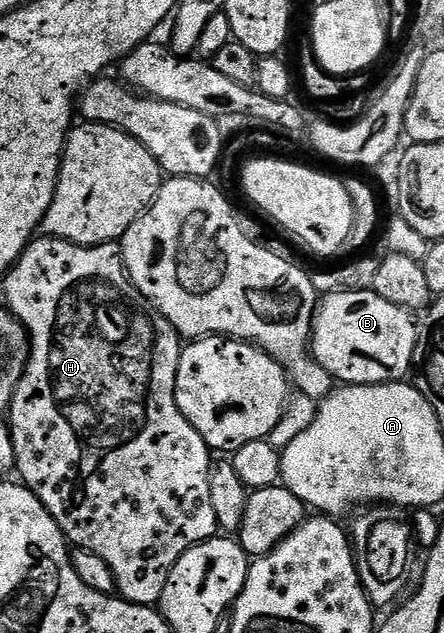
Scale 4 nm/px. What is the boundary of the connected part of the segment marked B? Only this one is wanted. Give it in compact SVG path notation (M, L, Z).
M372 289L369 291L349 291L348 293L328 293L317 300L312 328L312 354L316 362L339 384L356 387L371 387L377 383L397 383L411 374L414 354L418 344L419 324L414 324L415 316L392 301L384 301Z

